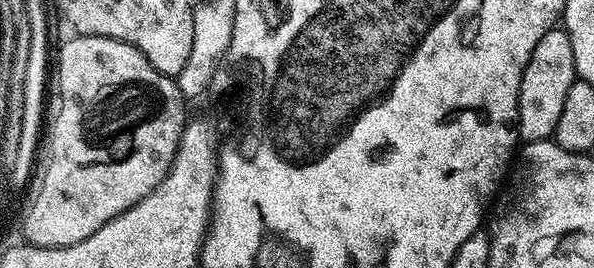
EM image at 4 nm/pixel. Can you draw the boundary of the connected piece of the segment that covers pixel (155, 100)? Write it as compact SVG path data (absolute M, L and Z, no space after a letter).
M75 34L70 38L72 40L67 40L60 46L59 65L56 68L54 65L53 68L55 92L59 96L48 95L45 100L45 122L51 125L51 163L43 162L41 164L43 177L39 180L39 193L36 196L34 193L27 210L27 217L21 221L22 239L37 248L64 248L70 244L87 240L97 230L101 230L101 226L105 226L105 222L117 218L125 210L129 210L137 202L141 202L141 198L145 198L166 178L167 171L175 160L179 139L183 136L183 126L189 119L185 97L179 92L176 81L156 70L145 58L145 54L141 54L141 50L137 50L132 44L104 36Z

